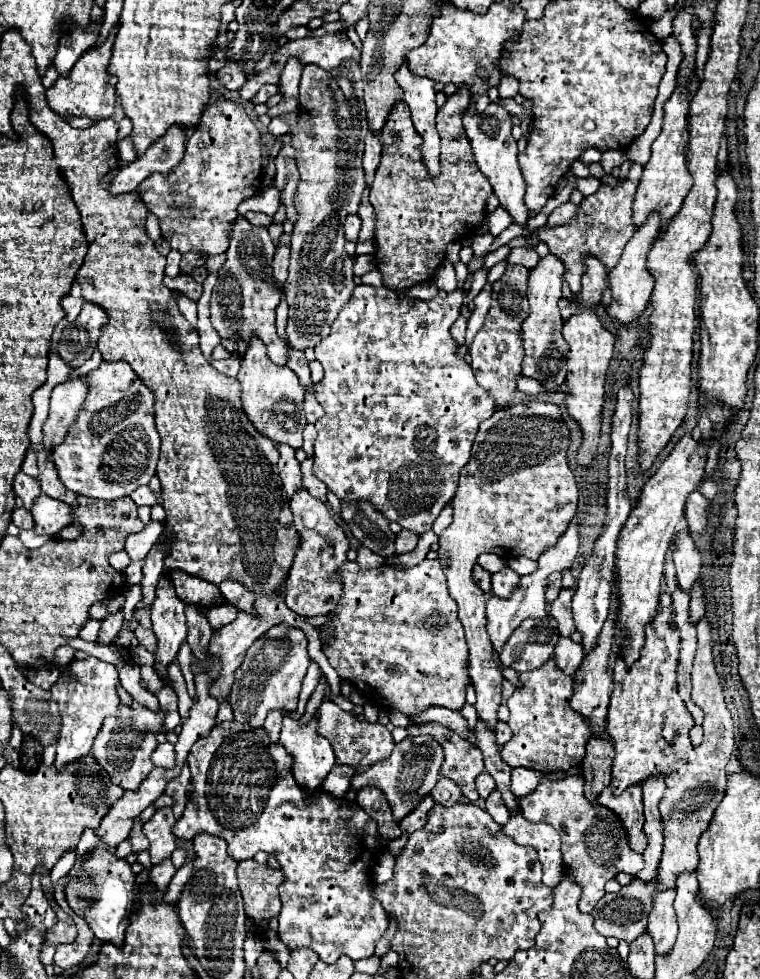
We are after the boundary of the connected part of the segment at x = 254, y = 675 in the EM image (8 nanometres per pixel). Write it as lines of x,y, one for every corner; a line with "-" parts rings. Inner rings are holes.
278,624
272,626
248,648
228,696
228,702
234,712
234,722
248,724
250,728
260,728
270,710
296,710
300,684
310,666
306,644
308,640
300,628

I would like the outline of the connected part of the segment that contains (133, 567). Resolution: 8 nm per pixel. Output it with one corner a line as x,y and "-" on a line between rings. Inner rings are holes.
145,560
132,561
130,565
122,572
126,585
132,586
139,584
143,578
142,568

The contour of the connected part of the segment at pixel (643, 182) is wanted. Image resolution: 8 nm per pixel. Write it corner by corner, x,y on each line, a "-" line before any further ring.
682,10
682,12
676,14
676,20
674,20
674,38
682,46
684,60
682,60
680,70
678,70
678,86
674,90
674,96
666,102
666,108
664,108
662,132
652,144
652,158
644,166
644,172
642,172
642,178
640,178
636,196
634,196
632,220
634,220
636,228
646,222
646,216
658,212
660,214
660,232
666,232
668,222
680,210
686,194
692,188
690,172
688,172
686,160
684,160
684,148
688,144
688,98
686,98
686,92
688,92
688,82
690,82
694,60
696,60
696,46
698,46
696,36
694,36
692,28
690,28
692,18
696,18
696,14
690,14
688,10

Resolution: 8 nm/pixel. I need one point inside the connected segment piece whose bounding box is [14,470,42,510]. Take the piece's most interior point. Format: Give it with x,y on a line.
27,488

